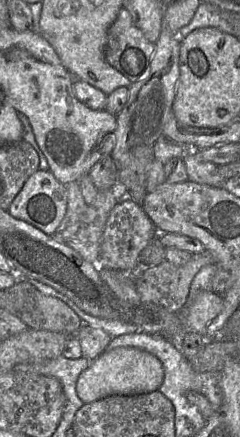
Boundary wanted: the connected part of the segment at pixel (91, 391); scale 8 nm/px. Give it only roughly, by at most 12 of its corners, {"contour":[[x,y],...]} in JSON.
{"contour":[[134,347],[104,351],[80,374],[88,404],[157,391],[163,365]]}

